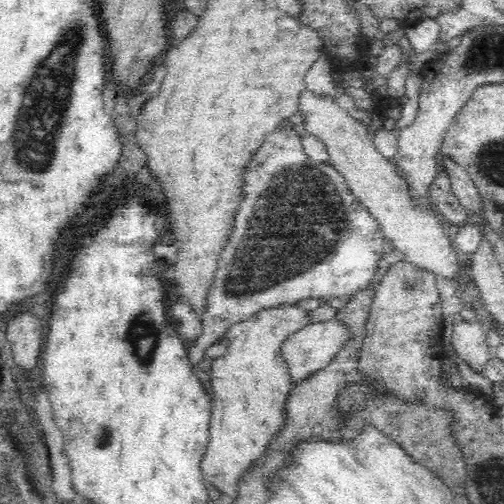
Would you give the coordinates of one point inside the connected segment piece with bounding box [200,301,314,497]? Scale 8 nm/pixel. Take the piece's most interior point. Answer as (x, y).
(250, 382)

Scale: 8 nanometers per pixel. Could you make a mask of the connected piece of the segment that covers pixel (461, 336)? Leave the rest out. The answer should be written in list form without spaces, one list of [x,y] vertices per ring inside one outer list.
[[[485,317],[475,320],[456,322],[451,334],[451,342],[457,355],[478,372],[484,372],[485,365],[492,357],[486,343],[482,323]]]

